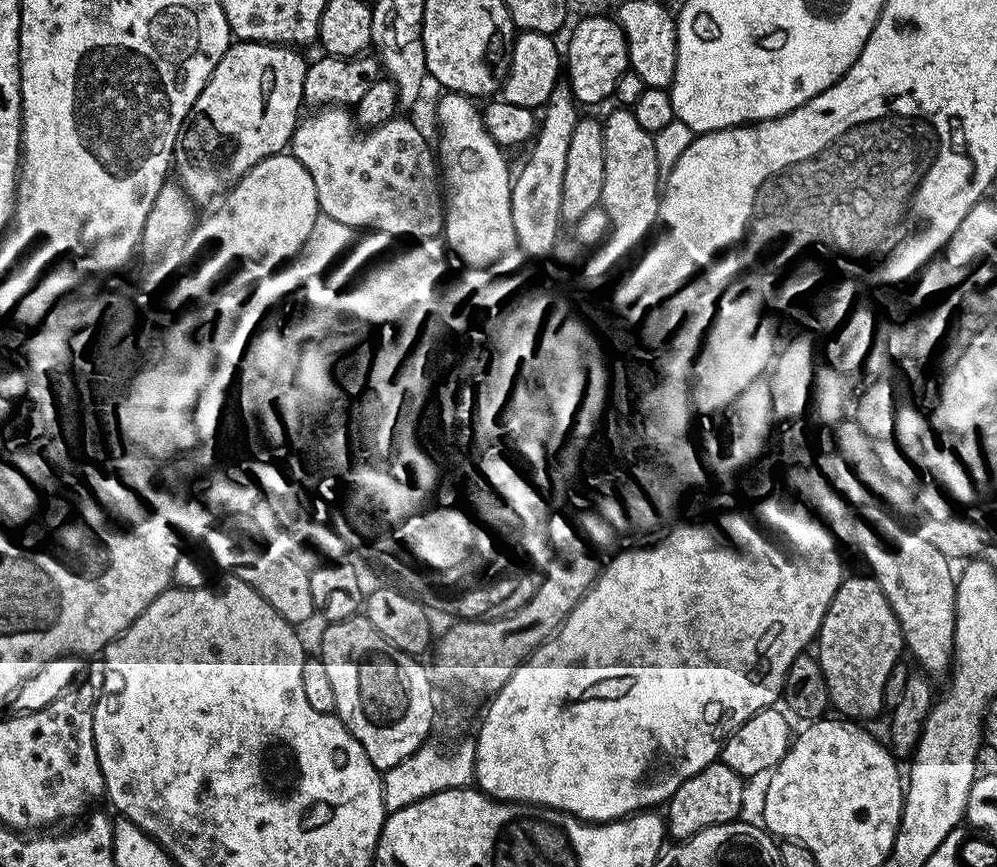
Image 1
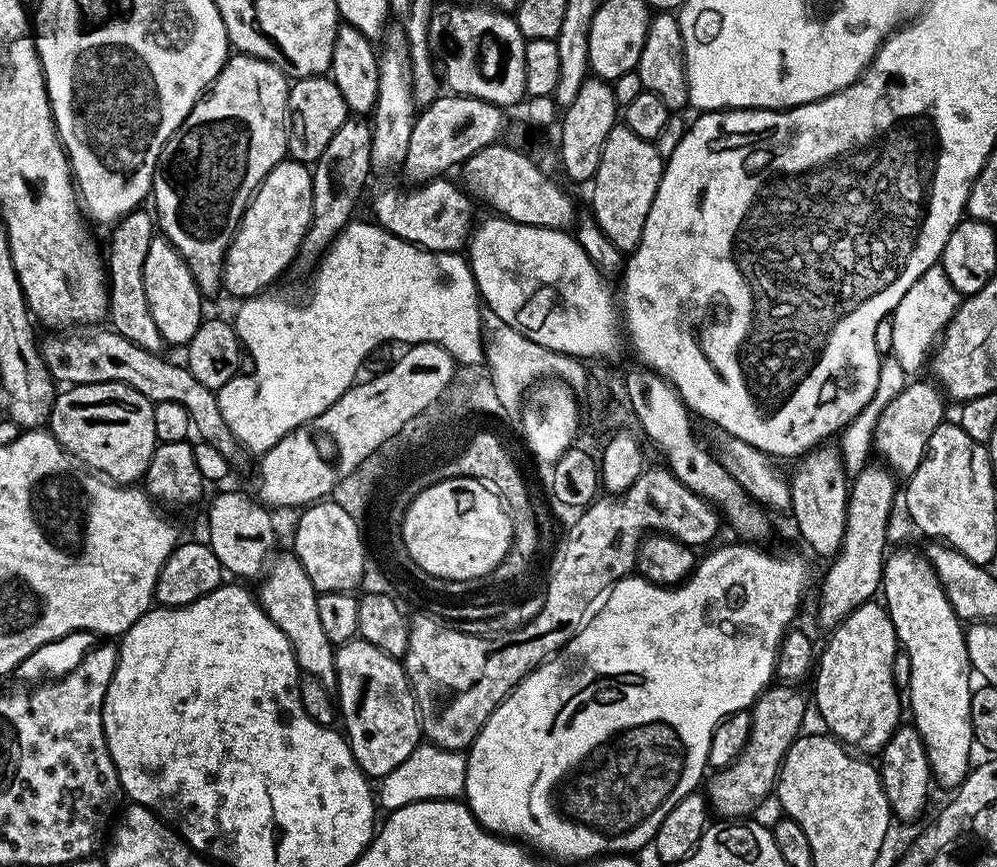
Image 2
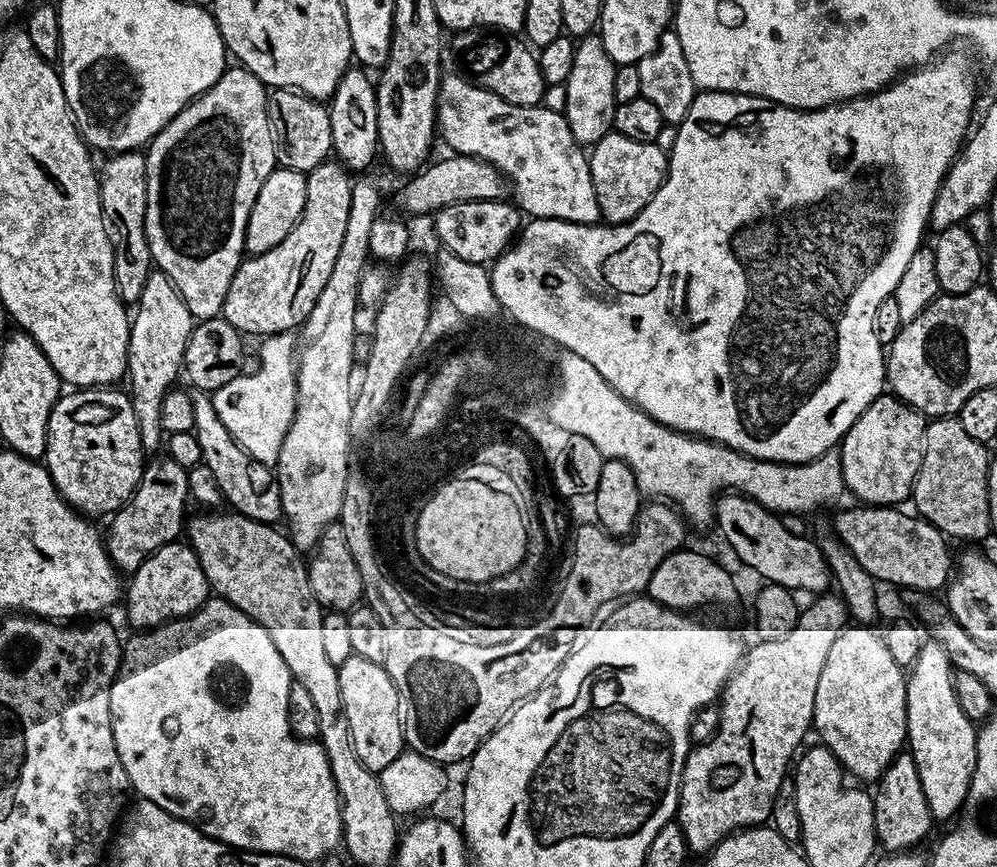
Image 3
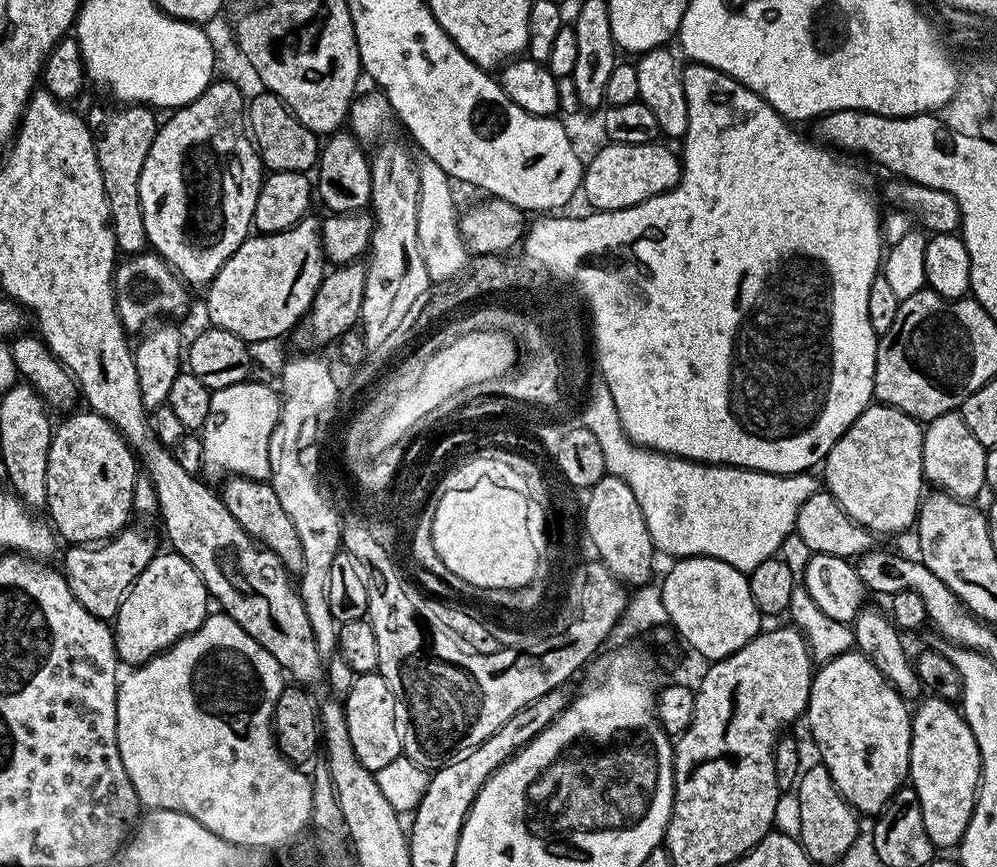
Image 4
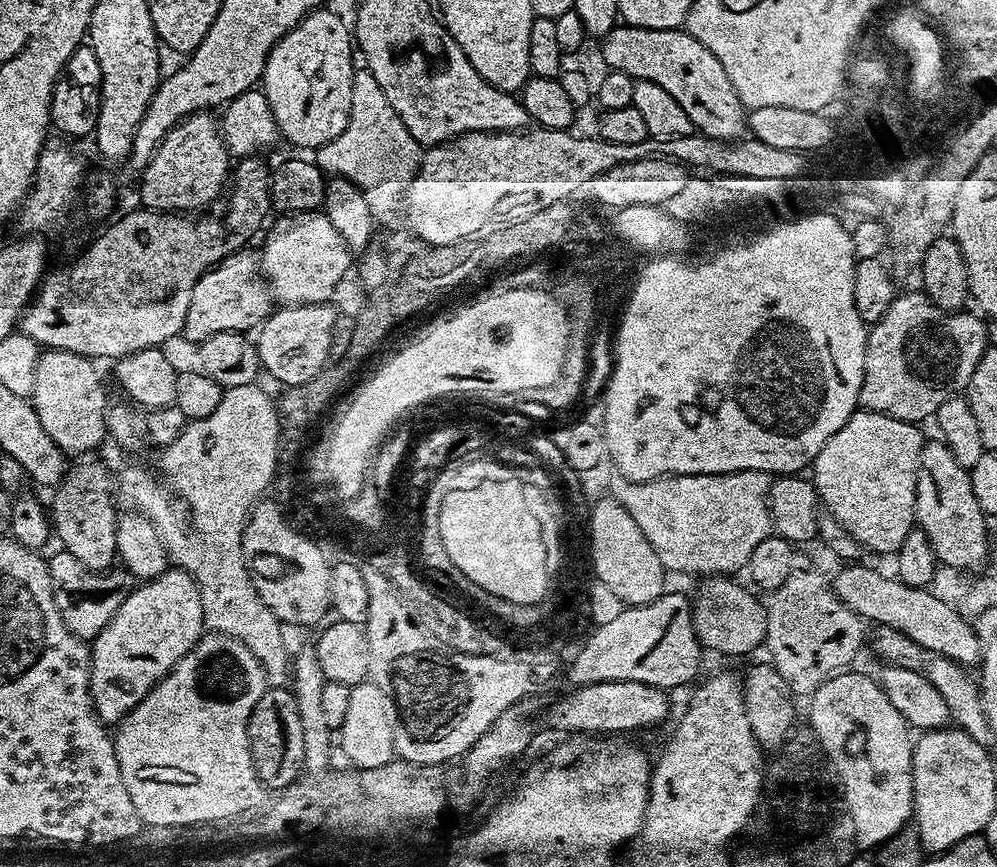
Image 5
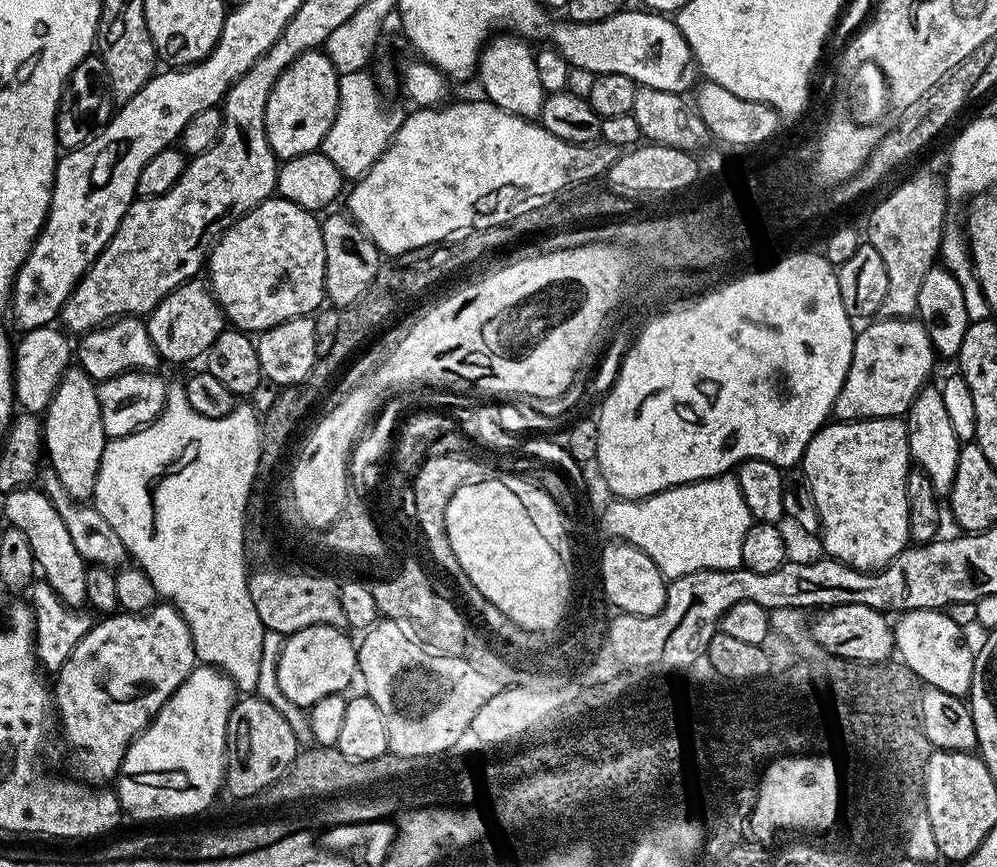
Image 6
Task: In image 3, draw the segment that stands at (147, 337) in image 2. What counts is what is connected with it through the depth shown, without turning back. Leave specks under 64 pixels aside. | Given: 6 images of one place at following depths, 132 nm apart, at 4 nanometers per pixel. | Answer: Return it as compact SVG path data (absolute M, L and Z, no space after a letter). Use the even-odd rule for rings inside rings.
M143 151L117 152L109 155L99 169L100 201L106 234L116 259L116 283L125 301L137 299L154 265L146 238L146 156Z

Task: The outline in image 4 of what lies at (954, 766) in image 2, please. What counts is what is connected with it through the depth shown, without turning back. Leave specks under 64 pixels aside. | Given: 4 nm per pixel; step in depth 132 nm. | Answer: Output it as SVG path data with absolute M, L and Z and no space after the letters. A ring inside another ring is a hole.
M933 695L927 699L921 699L915 705L917 708L912 716L912 745L908 759L910 786L918 794L922 822L926 822L926 834L930 834L933 849L955 849L962 834L966 834L976 801L976 787L980 785L978 742L974 742L974 734L970 734L970 726L966 726L955 703Z

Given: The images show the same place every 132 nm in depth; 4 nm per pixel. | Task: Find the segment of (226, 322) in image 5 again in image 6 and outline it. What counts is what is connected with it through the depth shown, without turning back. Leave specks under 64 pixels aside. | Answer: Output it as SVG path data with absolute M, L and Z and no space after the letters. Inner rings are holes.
M193 278L178 286L146 317L150 342L159 359L172 364L188 364L207 353L208 348L226 330L226 317L212 289L203 279Z

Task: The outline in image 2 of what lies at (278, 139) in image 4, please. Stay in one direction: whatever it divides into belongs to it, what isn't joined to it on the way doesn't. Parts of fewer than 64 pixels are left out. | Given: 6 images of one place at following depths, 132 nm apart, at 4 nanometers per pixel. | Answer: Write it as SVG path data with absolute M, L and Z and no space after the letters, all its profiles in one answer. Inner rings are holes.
M327 75L307 76L301 80L296 80L288 90L287 155L291 159L297 160L300 164L315 165L316 161L322 158L326 146L330 143L330 138L334 138L334 134L341 128L342 122L346 122L349 119L350 113L346 106L346 98L342 98L342 90L338 90L336 83Z

